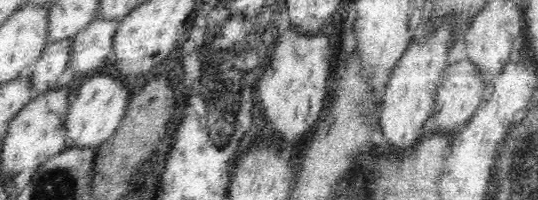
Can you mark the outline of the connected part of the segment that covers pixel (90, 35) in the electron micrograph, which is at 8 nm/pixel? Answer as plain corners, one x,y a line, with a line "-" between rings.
94,19
72,38
71,56
67,65
74,70
77,78
80,78
80,75
101,70
98,67
104,69
104,63
110,63
113,37
119,23
120,19

